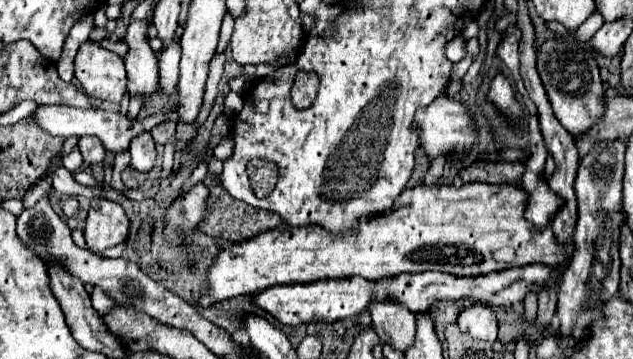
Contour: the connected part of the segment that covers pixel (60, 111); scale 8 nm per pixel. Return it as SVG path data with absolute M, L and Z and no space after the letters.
M40 105L38 111L34 113L34 117L36 117L36 123L38 123L42 129L46 129L48 133L52 133L52 135L62 135L62 137L94 135L94 137L98 137L98 139L104 143L104 149L106 149L106 151L114 151L114 153L120 153L122 149L130 147L130 141L132 141L136 135L140 135L140 133L144 133L144 131L160 125L164 120L169 119L178 122L177 113L170 115L160 113L160 115L146 117L146 119L142 119L142 121L138 121L138 119L130 121L126 115L122 115L122 113L118 113L118 111L74 109L74 107L68 107L68 105Z

